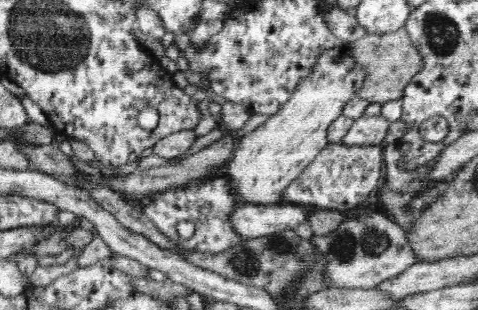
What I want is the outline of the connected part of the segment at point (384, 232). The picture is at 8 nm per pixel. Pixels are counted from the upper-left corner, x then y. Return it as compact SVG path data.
M363 213L357 219L346 219L337 230L325 236L313 235L311 241L320 255L329 260L324 283L331 288L375 288L418 263L406 233L381 213Z

